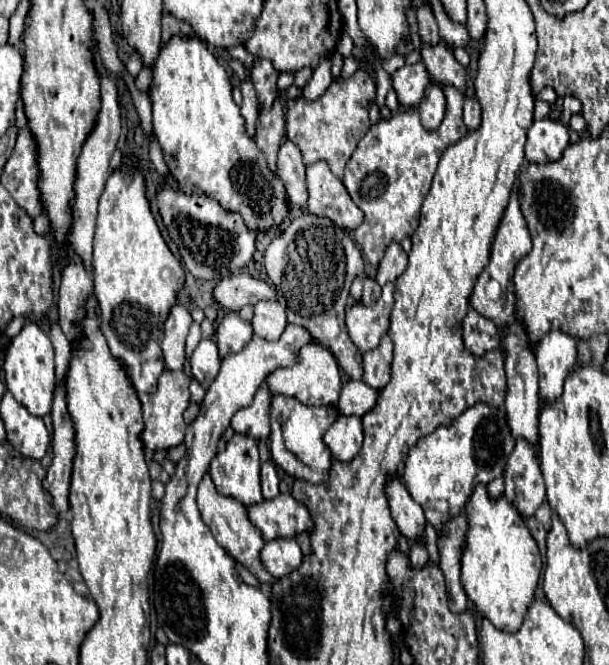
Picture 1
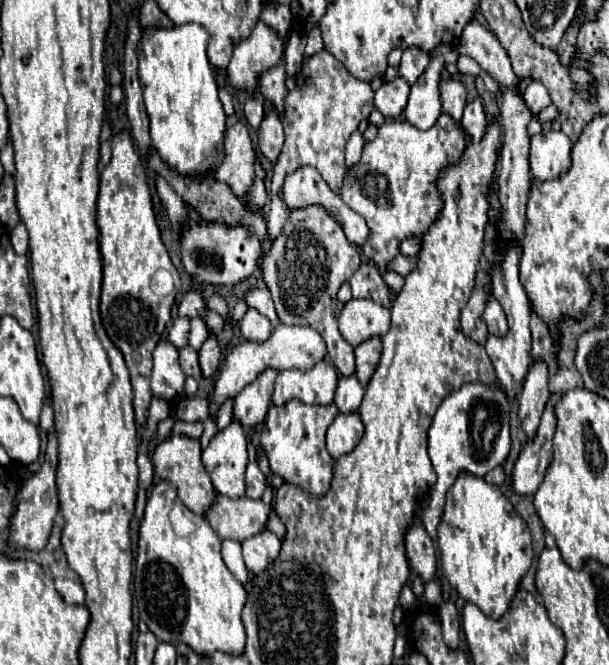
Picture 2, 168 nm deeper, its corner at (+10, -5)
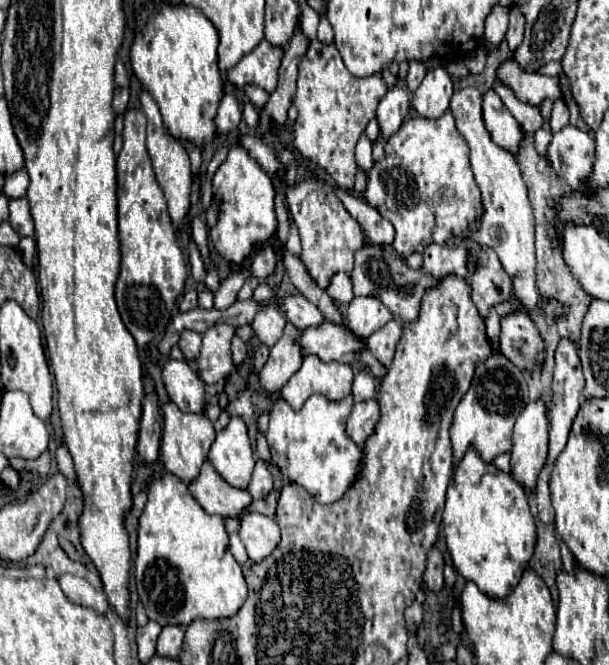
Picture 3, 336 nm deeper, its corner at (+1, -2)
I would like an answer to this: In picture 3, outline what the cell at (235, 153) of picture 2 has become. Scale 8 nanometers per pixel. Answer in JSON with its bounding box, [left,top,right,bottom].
[211,143,277,263]

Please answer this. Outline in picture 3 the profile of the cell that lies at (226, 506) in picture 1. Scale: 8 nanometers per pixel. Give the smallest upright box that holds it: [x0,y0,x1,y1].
[161,401,215,485]

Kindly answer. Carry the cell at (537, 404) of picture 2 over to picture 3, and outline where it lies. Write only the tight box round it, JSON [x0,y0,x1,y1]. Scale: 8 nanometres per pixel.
[511,397,549,491]

